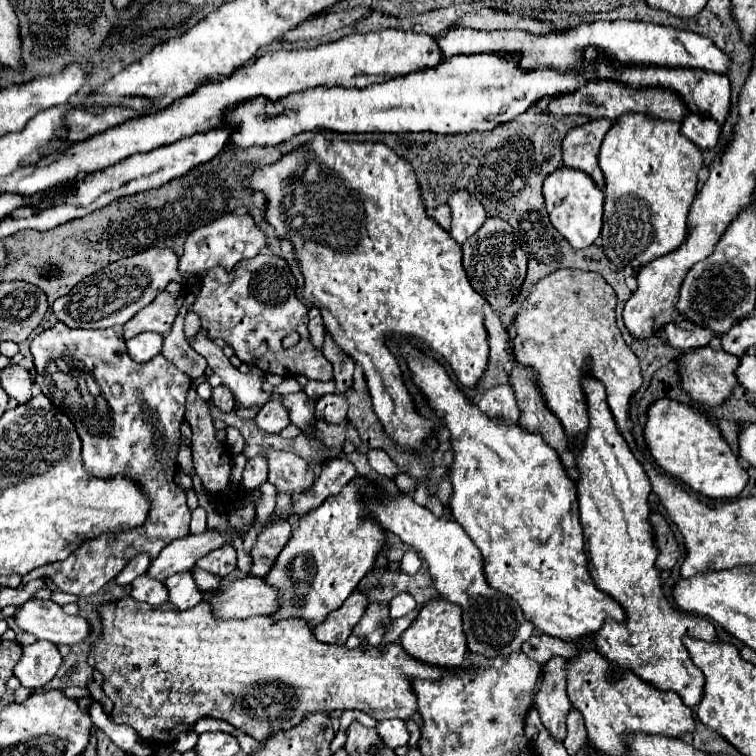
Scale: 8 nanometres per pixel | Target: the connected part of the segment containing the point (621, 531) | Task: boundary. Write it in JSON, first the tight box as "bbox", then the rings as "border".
{"bbox":[568,373,714,707],"border":[[[588,373],[588,377],[582,379],[582,389],[590,423],[580,449],[574,449],[574,443],[568,447],[574,453],[576,469],[580,473],[576,489],[580,523],[584,527],[590,557],[588,569],[594,583],[622,603],[626,611],[624,623],[606,621],[606,625],[594,633],[594,649],[606,659],[616,661],[616,665],[634,671],[654,687],[678,693],[684,703],[694,707],[704,693],[704,673],[692,663],[682,645],[682,635],[714,641],[714,625],[704,617],[674,609],[668,603],[662,591],[660,569],[656,567],[660,551],[654,543],[654,529],[650,525],[650,479],[616,427],[602,381]]]}

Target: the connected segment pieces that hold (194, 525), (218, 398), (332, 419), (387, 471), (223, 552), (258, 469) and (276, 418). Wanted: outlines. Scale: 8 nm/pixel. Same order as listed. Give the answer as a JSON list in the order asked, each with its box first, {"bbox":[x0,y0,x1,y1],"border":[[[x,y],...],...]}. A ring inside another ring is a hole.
[{"bbox":[190,507,207,534],"border":[[[196,507],[192,511],[192,521],[190,521],[190,533],[201,534],[207,529],[207,513],[206,509]]]},{"bbox":[212,385,234,413],"border":[[[218,385],[212,389],[212,405],[216,409],[220,409],[222,413],[230,413],[234,409],[234,399],[232,399],[232,393],[224,387],[224,385]]]},{"bbox":[316,393,348,423],"border":[[[338,393],[322,395],[316,401],[318,419],[324,419],[328,423],[342,423],[346,419],[346,411],[348,411],[348,401],[344,395],[338,395]]]},{"bbox":[368,449,400,479],"border":[[[370,449],[370,451],[368,451],[368,463],[370,463],[370,467],[372,467],[374,471],[378,471],[380,475],[386,475],[386,477],[390,477],[390,479],[394,479],[394,475],[400,471],[400,469],[392,463],[392,459],[388,457],[388,453],[382,451],[382,449]]]},{"bbox":[196,545,236,577],"border":[[[222,545],[210,551],[208,555],[204,555],[202,559],[198,559],[196,567],[224,577],[236,569],[236,549],[232,545]]]},{"bbox":[242,455,268,489],"border":[[[256,455],[244,467],[242,485],[246,485],[246,489],[256,489],[262,483],[266,483],[266,477],[268,477],[268,459],[264,455]]]},{"bbox":[252,397,290,433],"border":[[[274,397],[270,399],[270,403],[266,403],[258,413],[256,417],[252,419],[256,423],[256,427],[264,433],[280,433],[286,425],[290,425],[290,419],[288,419],[288,413],[284,411],[282,403]]]}]

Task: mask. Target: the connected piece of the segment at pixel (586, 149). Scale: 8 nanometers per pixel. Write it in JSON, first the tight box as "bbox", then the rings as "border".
{"bbox":[562,119,610,187],"border":[[[594,119],[570,129],[562,141],[564,165],[586,171],[598,187],[604,187],[604,173],[598,167],[598,149],[610,125],[610,119]]]}

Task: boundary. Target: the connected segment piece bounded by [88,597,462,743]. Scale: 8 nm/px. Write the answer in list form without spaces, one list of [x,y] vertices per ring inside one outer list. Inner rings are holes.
[[[124,597],[116,603],[106,603],[100,609],[102,615],[102,623],[104,623],[104,631],[102,637],[94,643],[92,651],[88,653],[88,663],[98,669],[104,675],[104,693],[112,699],[114,709],[112,709],[112,719],[116,723],[126,723],[130,727],[134,727],[138,731],[138,735],[148,741],[148,743],[172,743],[178,737],[178,731],[188,731],[192,729],[192,725],[202,719],[202,717],[214,717],[214,719],[224,719],[228,723],[232,723],[234,727],[242,729],[244,733],[252,735],[256,741],[264,741],[272,731],[278,729],[290,729],[294,727],[294,723],[300,723],[300,717],[312,711],[324,711],[330,713],[334,709],[338,711],[346,711],[346,709],[356,709],[362,711],[366,715],[376,717],[378,721],[382,719],[410,719],[412,715],[418,713],[418,699],[414,693],[414,679],[430,679],[430,681],[442,681],[448,675],[458,675],[462,673],[462,667],[438,667],[438,665],[428,665],[424,661],[418,661],[414,657],[410,657],[404,647],[400,643],[390,643],[386,647],[368,647],[368,645],[360,645],[356,649],[348,649],[346,645],[330,645],[330,643],[322,643],[314,637],[312,627],[304,621],[304,619],[272,619],[268,615],[264,617],[252,617],[252,619],[218,619],[214,615],[214,607],[210,601],[202,601],[196,607],[188,609],[188,611],[180,611],[178,607],[172,607],[172,603],[162,603],[162,605],[148,605],[148,603],[140,603],[140,601],[132,601],[130,597]],[[266,687],[276,687],[280,693],[262,693]]]

